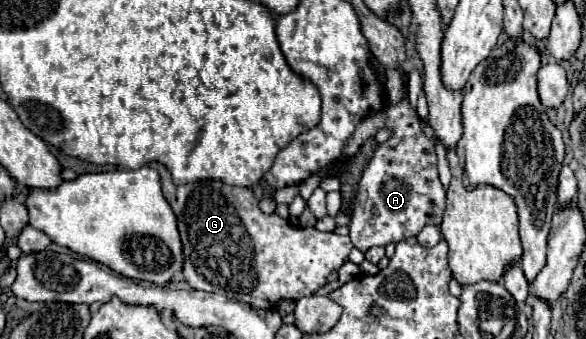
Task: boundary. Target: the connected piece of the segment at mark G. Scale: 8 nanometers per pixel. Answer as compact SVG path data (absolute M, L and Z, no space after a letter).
M152 162L150 166L158 170L162 178L164 198L170 202L176 214L184 252L182 274L194 290L218 292L256 308L276 308L282 298L300 300L302 296L310 296L312 292L322 288L326 284L328 274L332 270L338 270L348 260L348 254L354 248L348 236L320 232L316 228L294 228L278 214L264 214L258 208L258 200L254 198L252 188L228 186L220 180L202 180L194 184L176 186L164 164Z

